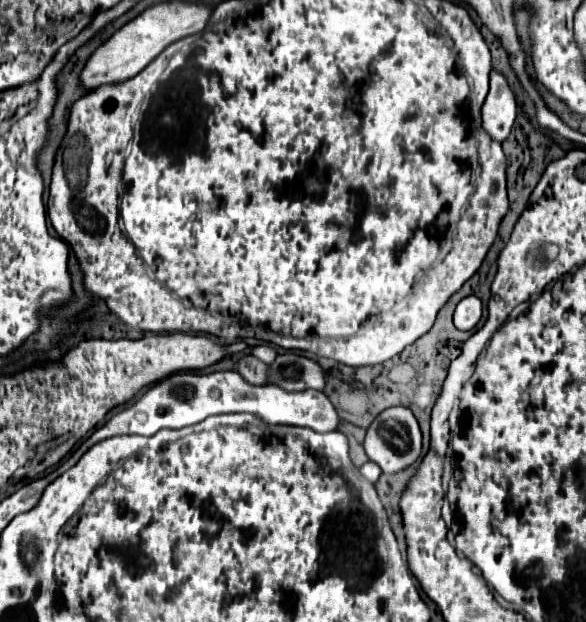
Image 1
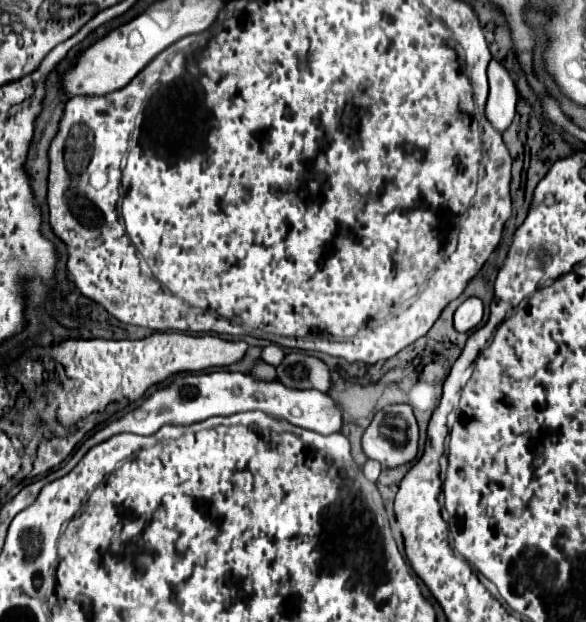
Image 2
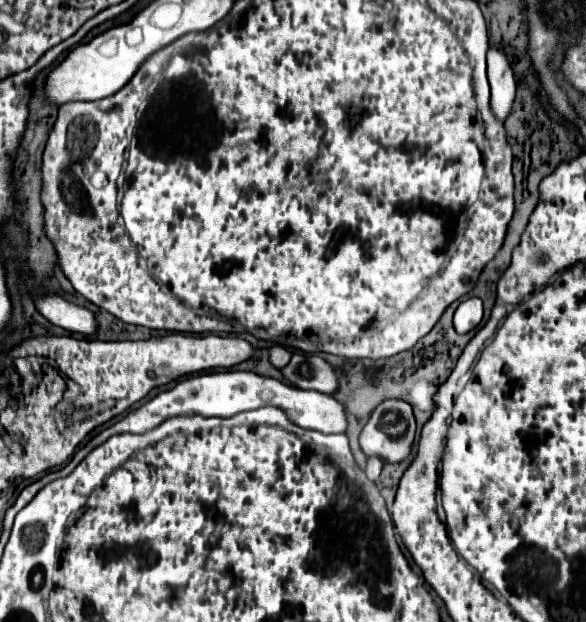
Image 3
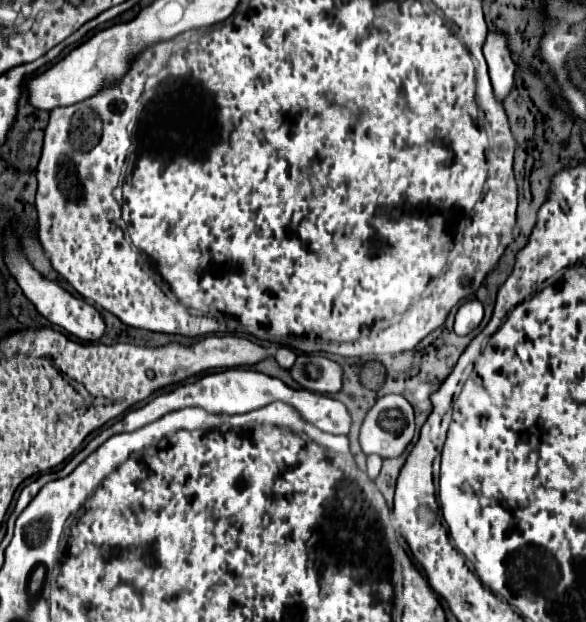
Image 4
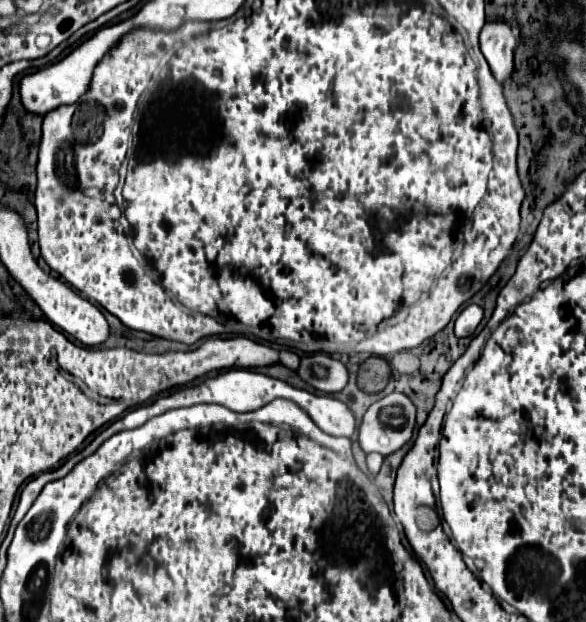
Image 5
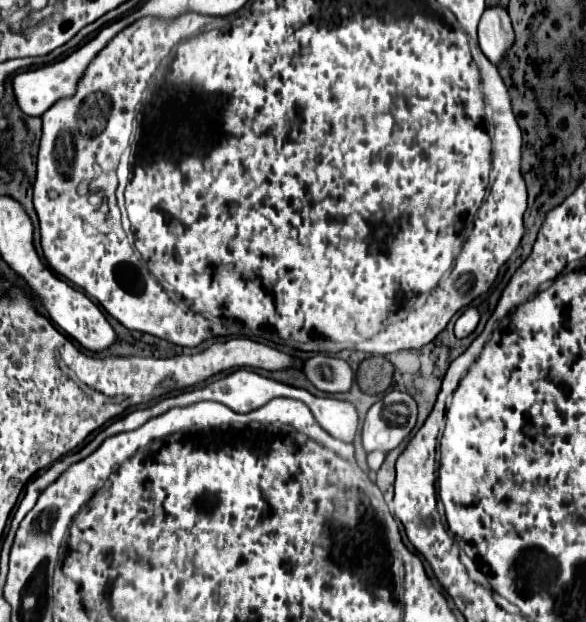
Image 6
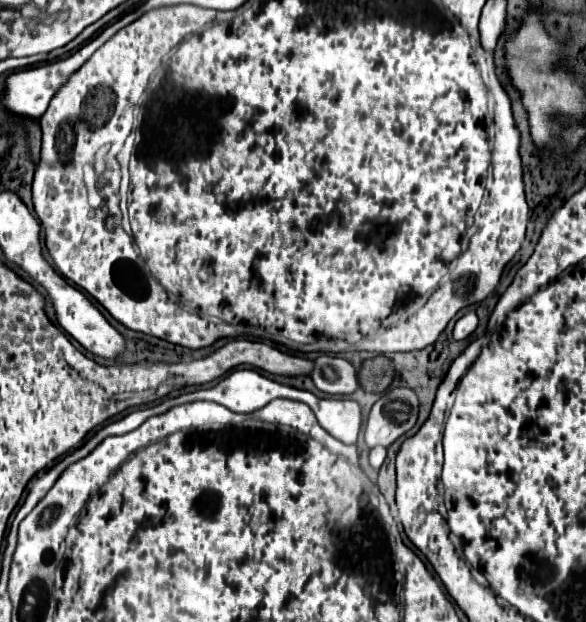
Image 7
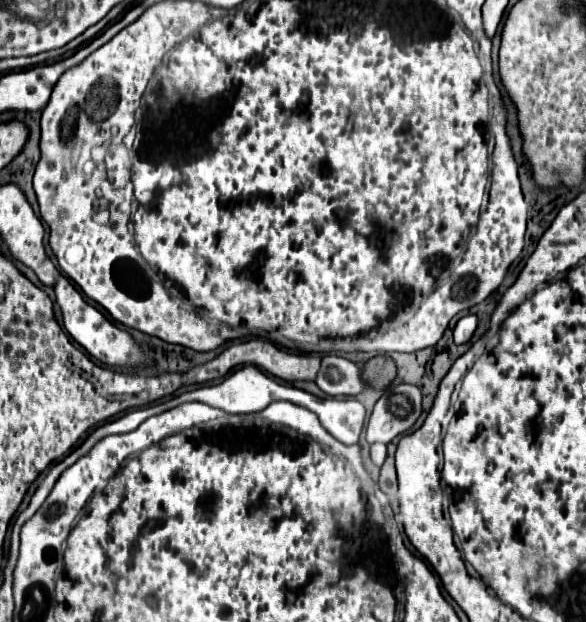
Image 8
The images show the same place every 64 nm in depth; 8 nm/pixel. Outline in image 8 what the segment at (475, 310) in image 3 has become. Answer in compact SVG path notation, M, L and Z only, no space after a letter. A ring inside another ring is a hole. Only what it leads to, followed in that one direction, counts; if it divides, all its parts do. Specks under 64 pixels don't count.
M468 314L468 316L460 318L458 324L456 324L456 328L454 328L454 342L456 344L468 342L472 338L474 330L476 330L476 324L478 324L478 320L476 320L474 314Z

